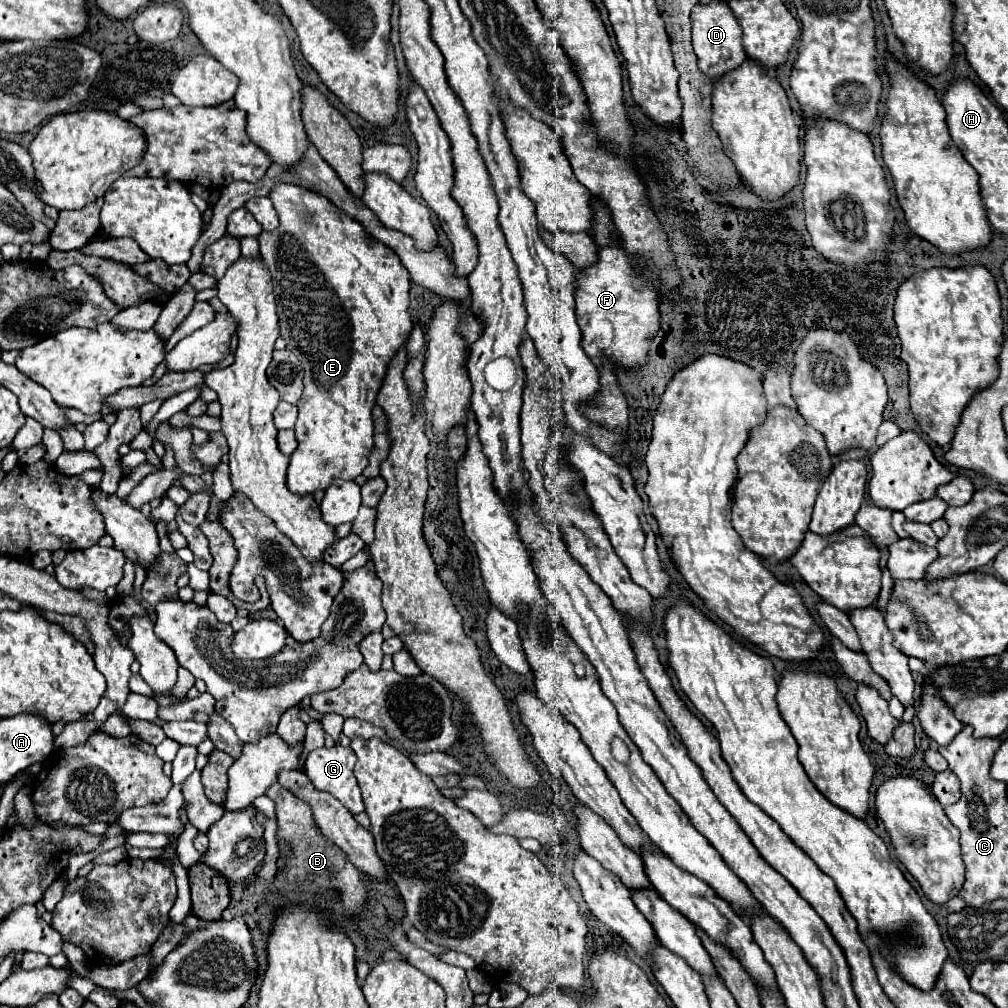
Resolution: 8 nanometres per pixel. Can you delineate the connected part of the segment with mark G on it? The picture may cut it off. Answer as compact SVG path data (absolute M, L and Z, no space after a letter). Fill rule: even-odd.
M322 746L306 756L304 774L318 790L338 798L350 814L360 814L364 812L364 802L354 776L354 764L356 754L350 750L350 746Z

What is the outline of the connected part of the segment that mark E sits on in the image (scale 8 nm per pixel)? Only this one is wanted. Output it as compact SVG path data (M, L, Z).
M278 182L268 198L274 202L280 226L260 234L260 256L272 274L280 336L304 366L304 394L298 400L300 414L294 428L298 448L290 456L288 488L296 494L312 494L314 490L326 490L334 478L354 480L368 466L368 454L374 448L372 408L392 358L412 330L408 314L410 272L392 248L370 238L358 220L344 214L322 194Z

